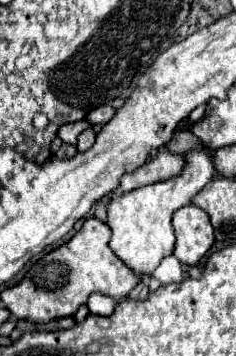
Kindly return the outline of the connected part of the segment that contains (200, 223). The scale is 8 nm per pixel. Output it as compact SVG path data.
M188 205L174 213L172 225L176 231L174 255L190 267L198 265L214 245L214 229L210 225L210 219L196 205Z

